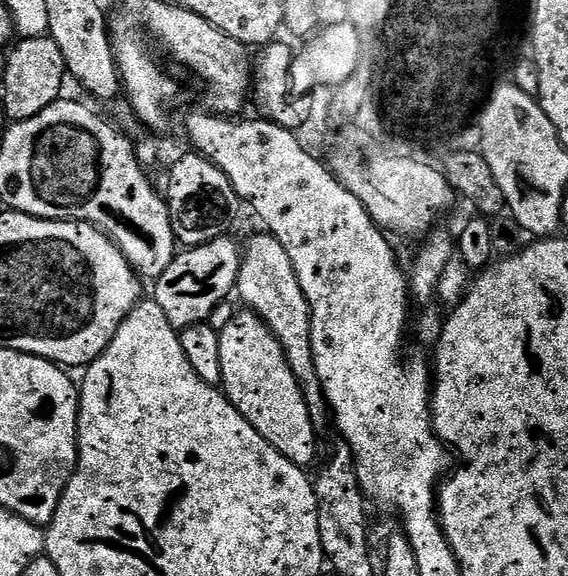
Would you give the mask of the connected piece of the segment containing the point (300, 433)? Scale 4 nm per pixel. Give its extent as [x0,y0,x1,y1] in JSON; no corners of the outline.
[220,309,318,468]

